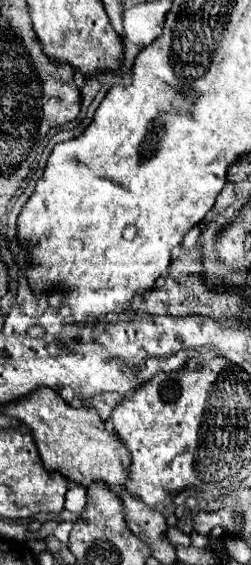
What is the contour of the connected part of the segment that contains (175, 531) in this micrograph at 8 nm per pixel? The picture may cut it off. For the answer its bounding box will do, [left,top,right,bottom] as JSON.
[166,526,191,546]

